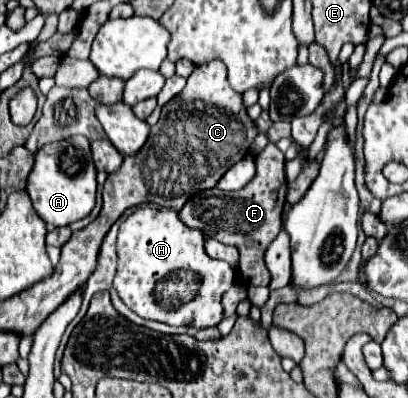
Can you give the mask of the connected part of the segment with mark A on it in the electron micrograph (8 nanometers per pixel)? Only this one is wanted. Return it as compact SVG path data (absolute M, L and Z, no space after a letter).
M72 136L40 148L34 156L34 168L28 176L26 192L46 224L68 226L86 218L96 204L96 168L90 154L90 142L84 140L84 136Z

